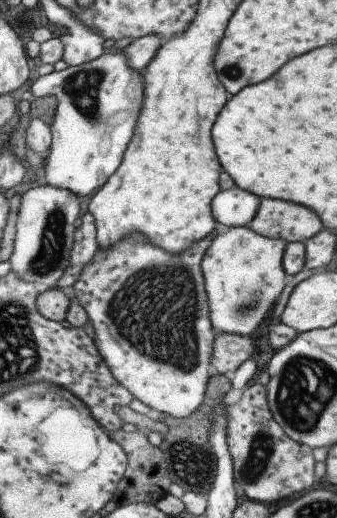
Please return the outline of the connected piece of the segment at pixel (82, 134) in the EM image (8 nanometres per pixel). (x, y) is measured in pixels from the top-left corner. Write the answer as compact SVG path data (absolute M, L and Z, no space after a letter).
M108 50L102 57L82 64L81 67L66 67L60 71L52 71L39 76L30 86L32 101L44 96L55 96L57 103L56 115L50 124L50 133L53 135L53 144L46 157L45 177L50 185L69 189L78 195L94 195L110 176L121 167L129 143L136 132L136 119L142 109L145 85L144 74L138 73L130 64L125 51Z

